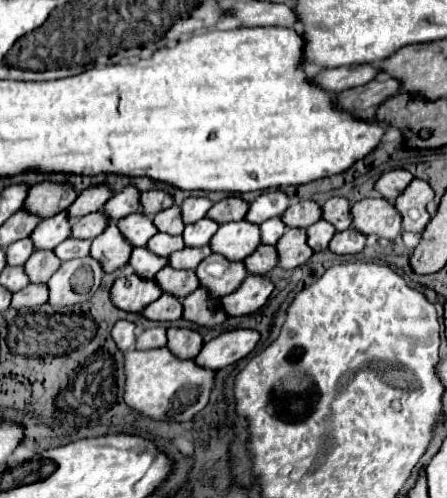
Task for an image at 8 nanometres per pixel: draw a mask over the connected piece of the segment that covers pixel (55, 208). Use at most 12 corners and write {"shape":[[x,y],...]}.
{"shape":[[39,182],[25,208],[49,218],[77,198],[71,182]]}

